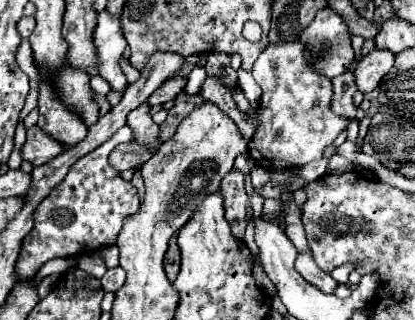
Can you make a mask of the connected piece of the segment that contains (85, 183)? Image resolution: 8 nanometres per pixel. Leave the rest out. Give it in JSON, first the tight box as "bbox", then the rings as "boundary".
{"bbox":[16,125,140,277],"boundary":[[[128,125],[118,129],[118,133],[114,133],[104,145],[78,159],[70,167],[64,181],[56,185],[56,189],[52,189],[52,193],[38,205],[34,213],[34,229],[24,239],[16,261],[18,277],[34,277],[36,271],[50,259],[86,255],[116,243],[124,219],[140,207],[140,199],[132,183],[124,181],[120,171],[108,163],[110,151],[124,141],[132,141],[132,131]]]}

